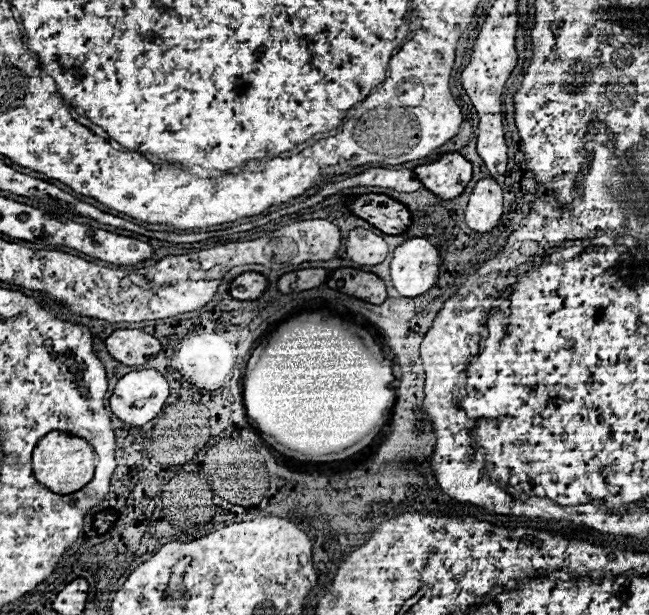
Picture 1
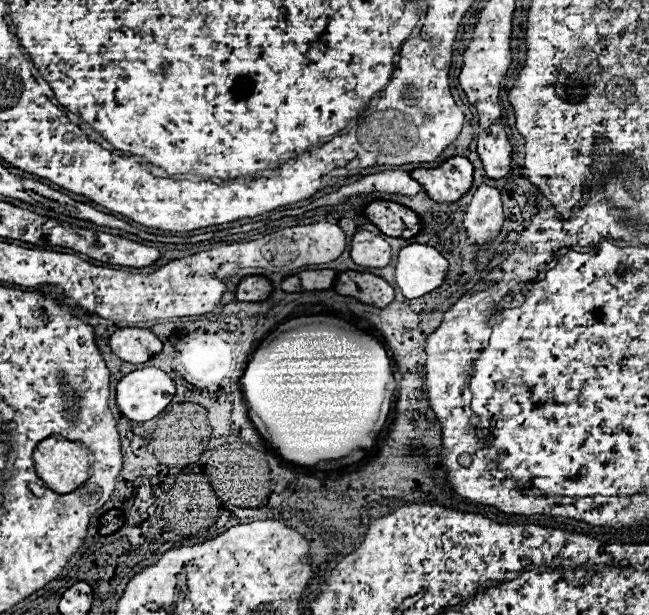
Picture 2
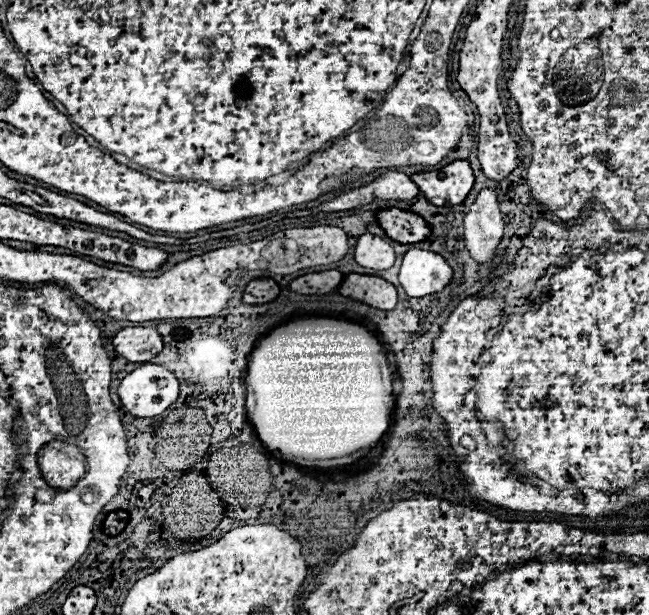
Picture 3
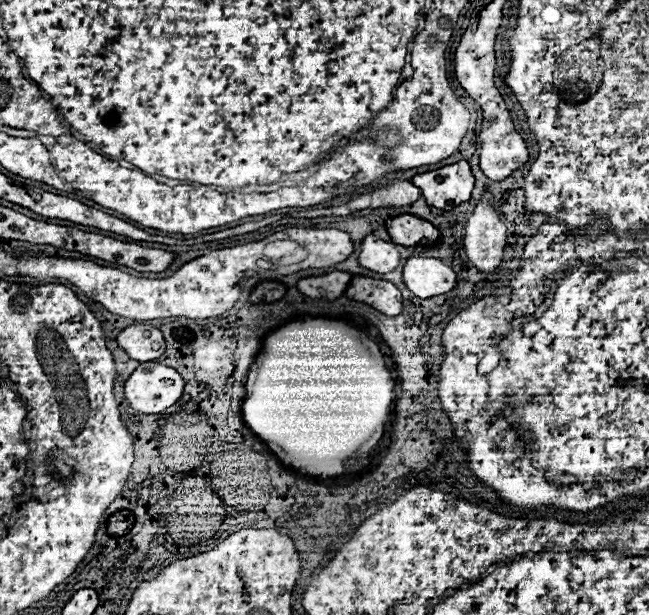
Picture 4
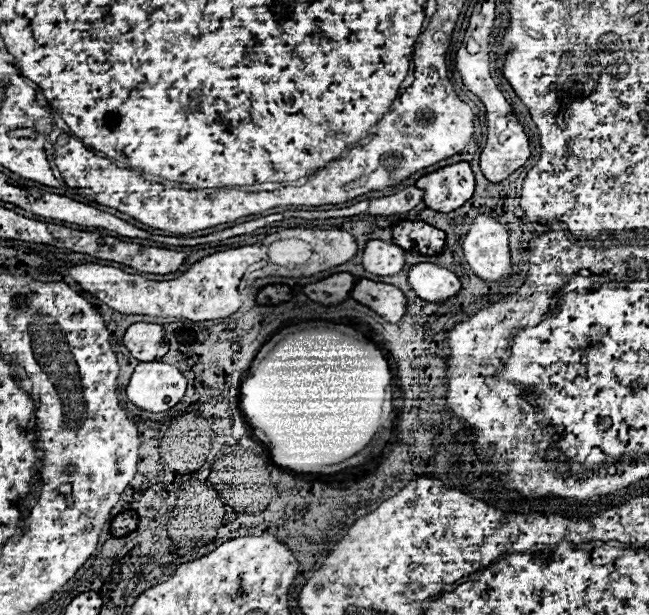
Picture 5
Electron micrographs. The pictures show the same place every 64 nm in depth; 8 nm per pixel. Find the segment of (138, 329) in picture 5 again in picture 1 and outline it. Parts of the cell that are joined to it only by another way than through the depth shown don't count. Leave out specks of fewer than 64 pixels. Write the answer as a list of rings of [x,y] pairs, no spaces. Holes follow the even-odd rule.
[[[116,330],[106,340],[106,348],[118,362],[128,366],[144,364],[162,350],[160,340],[142,330]]]

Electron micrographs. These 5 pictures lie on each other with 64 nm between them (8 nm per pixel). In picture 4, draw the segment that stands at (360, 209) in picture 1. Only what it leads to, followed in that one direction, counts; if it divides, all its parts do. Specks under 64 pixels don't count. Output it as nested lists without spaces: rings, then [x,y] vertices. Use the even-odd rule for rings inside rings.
[[[406,214],[406,216],[388,218],[386,228],[388,228],[388,234],[392,236],[392,242],[400,244],[400,246],[418,246],[418,244],[426,244],[426,242],[430,242],[434,246],[440,242],[438,228],[416,216]]]

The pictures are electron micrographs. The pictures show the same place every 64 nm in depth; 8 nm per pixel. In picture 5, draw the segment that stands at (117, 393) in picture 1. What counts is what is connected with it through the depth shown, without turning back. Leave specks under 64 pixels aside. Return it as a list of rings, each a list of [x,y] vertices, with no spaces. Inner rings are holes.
[[[140,362],[126,388],[134,406],[146,412],[164,412],[174,408],[184,392],[188,380],[182,372],[164,362]]]

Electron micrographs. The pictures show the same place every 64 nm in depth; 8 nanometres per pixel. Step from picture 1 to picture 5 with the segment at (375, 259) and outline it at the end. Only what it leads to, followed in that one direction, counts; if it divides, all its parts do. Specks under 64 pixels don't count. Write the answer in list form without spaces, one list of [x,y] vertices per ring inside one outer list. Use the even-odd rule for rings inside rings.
[[[370,240],[362,254],[362,266],[376,276],[396,276],[406,264],[404,250],[382,240]]]

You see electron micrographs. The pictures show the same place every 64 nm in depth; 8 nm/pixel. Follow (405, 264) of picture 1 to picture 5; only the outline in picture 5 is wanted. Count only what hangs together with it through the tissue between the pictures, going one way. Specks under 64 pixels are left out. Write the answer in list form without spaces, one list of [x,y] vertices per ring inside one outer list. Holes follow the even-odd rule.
[[[416,264],[408,274],[410,286],[426,302],[446,302],[462,290],[460,280],[436,264]]]

